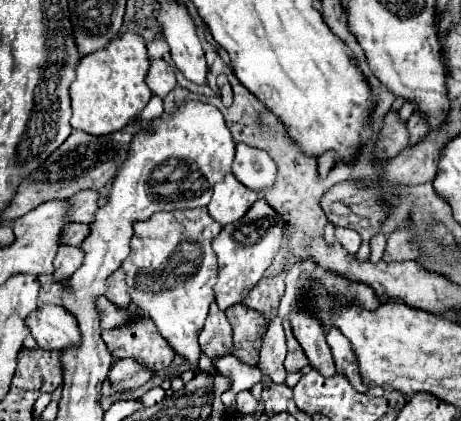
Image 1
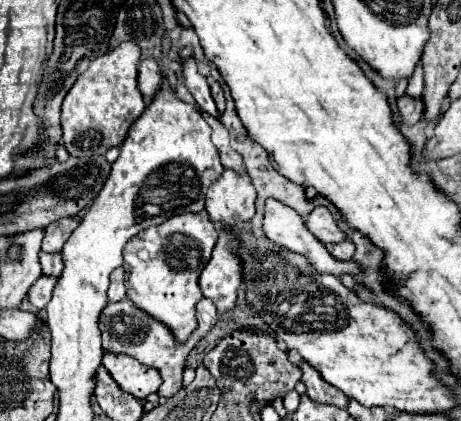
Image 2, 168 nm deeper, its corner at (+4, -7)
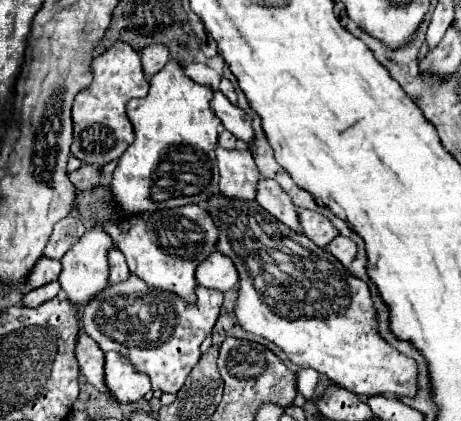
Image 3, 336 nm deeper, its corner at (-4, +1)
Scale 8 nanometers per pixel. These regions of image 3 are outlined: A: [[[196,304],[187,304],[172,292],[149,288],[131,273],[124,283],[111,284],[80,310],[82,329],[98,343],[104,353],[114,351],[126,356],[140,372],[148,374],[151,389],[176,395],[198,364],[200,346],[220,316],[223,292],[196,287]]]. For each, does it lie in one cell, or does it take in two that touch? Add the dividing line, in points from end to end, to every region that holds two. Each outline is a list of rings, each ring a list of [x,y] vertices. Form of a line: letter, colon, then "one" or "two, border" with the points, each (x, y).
A: one

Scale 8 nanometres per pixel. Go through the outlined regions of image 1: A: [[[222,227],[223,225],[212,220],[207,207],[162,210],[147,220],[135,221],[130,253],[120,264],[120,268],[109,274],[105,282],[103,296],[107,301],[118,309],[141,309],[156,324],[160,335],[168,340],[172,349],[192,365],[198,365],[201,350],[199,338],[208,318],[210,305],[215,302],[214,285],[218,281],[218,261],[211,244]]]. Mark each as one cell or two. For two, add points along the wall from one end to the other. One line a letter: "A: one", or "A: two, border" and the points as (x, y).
A: two, border (121, 267), (126, 287), (132, 306)

